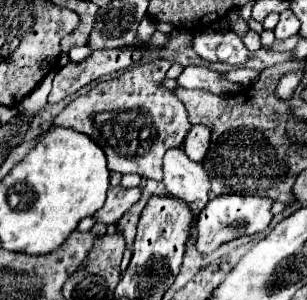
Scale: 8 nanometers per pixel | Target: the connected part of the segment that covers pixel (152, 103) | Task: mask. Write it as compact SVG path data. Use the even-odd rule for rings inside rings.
M152 59L124 71L120 77L98 83L86 95L66 105L56 115L54 125L86 133L106 153L112 173L136 173L146 179L162 181L164 153L172 147L182 147L192 127L182 101L162 85L170 67L172 61L168 59Z

